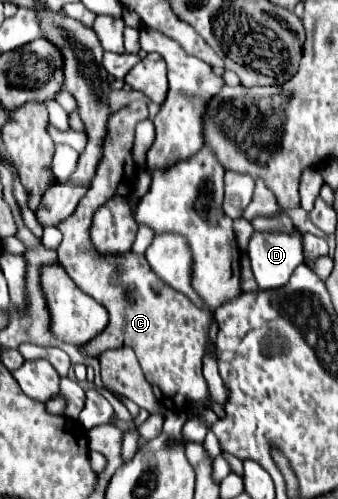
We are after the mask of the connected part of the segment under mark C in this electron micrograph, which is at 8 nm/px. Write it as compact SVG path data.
M136 100L110 116L106 152L102 156L102 164L98 164L94 184L80 200L74 214L70 214L66 220L62 220L56 226L64 236L58 248L58 262L82 292L90 294L96 302L102 302L102 306L110 312L108 328L98 338L94 338L92 344L82 346L84 354L98 356L98 352L106 348L130 346L136 352L136 358L142 366L146 380L158 390L160 402L168 404L168 408L184 410L192 402L198 400L208 402L208 386L202 376L202 356L210 326L210 314L206 310L196 308L182 292L162 282L152 272L144 256L134 252L128 252L128 256L100 254L92 246L92 242L86 240L90 238L94 212L106 200L110 200L120 192L122 182L128 186L128 192L132 190L132 182L136 181L137 175L136 164L132 158L134 128L140 120L146 118L148 118L148 108L146 102L142 100Z

